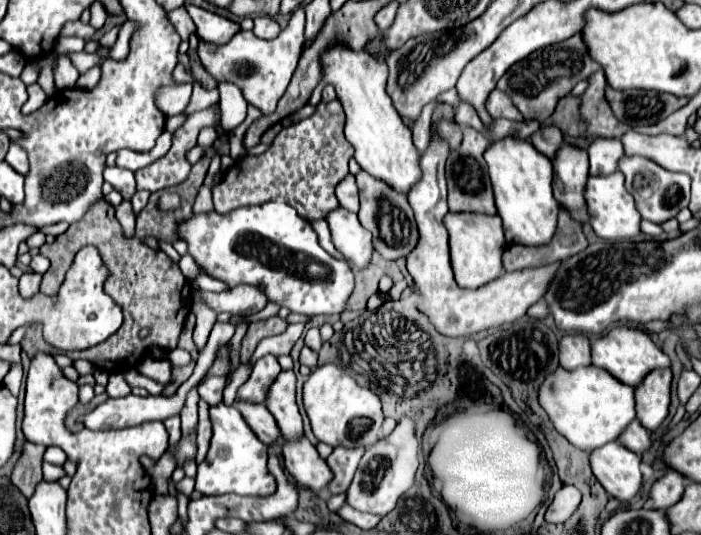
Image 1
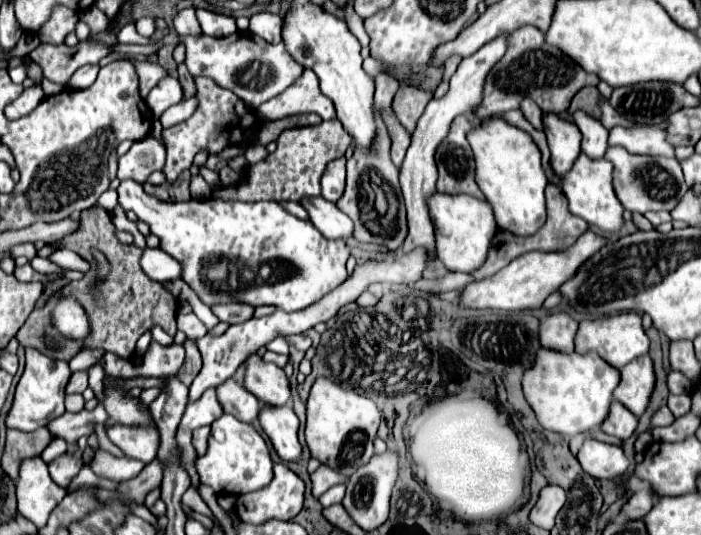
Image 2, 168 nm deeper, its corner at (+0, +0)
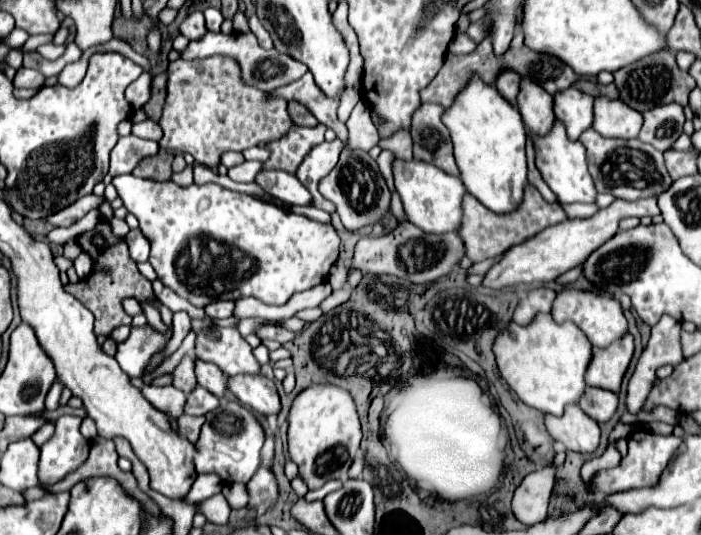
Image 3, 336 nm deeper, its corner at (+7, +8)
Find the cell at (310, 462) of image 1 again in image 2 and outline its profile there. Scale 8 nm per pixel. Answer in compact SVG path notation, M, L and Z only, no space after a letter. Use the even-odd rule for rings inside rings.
M262 405L258 421L272 441L276 453L284 461L300 461L302 447L298 443L298 417L292 407Z

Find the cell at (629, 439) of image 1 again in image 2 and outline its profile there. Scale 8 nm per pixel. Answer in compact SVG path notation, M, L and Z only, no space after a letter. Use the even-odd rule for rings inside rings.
M612 401L612 407L608 411L608 419L604 419L604 423L600 423L600 431L614 435L618 439L628 439L634 429L636 429L636 415L632 415L622 403Z

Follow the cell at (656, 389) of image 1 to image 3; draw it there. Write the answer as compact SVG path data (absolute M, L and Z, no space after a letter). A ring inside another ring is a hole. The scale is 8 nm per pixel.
M627 335L621 343L613 343L613 347L593 349L593 363L589 365L587 385L599 387L605 391L619 393L623 377L633 357L633 337Z

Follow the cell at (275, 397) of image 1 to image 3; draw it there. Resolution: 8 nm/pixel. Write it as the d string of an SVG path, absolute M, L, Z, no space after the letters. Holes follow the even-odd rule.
M209 319L193 321L197 333L195 353L203 361L211 361L225 375L261 375L261 363L253 357L251 345L235 327L217 327Z

